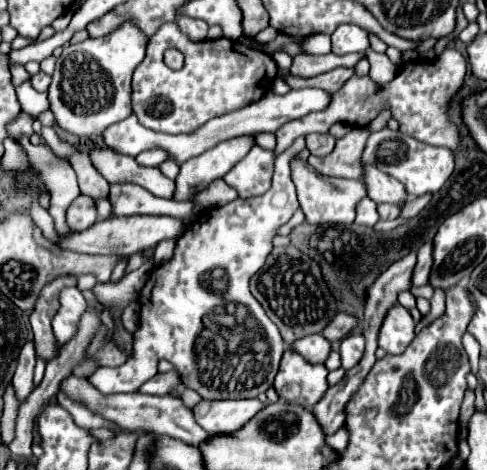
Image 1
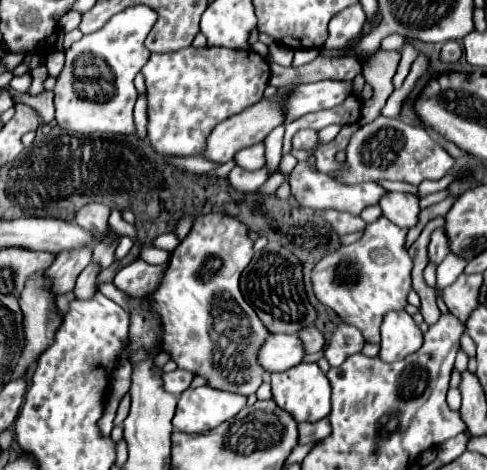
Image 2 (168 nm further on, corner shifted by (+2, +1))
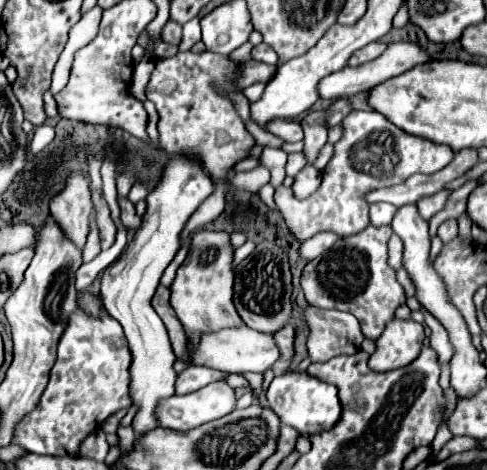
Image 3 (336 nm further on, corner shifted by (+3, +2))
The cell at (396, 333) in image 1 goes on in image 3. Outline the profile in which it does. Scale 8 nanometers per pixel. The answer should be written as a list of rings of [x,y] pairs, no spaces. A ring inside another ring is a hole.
[[[391,320],[377,340],[377,350],[369,358],[369,368],[375,372],[387,372],[411,364],[417,358],[423,340],[425,334],[419,322]]]

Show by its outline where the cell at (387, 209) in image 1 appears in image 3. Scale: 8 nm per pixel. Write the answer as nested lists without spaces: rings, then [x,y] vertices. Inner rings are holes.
[[[367,226],[353,236],[341,238],[333,248],[311,260],[301,276],[301,286],[309,304],[323,310],[351,312],[359,320],[363,336],[369,340],[377,340],[385,324],[395,318],[397,306],[405,304],[405,290],[397,282],[395,270],[387,264],[387,242],[391,234],[391,226]]]

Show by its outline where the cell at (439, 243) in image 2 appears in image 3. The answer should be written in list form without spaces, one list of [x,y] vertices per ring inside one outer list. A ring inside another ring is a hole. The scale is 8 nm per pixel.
[[[445,220],[439,230],[437,230],[437,236],[441,238],[443,244],[447,244],[449,240],[453,240],[457,236],[457,220]]]

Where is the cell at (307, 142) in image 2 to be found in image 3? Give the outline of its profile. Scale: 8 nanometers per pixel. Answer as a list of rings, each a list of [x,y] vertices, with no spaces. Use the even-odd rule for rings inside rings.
[[[273,120],[267,126],[267,130],[277,134],[279,138],[283,138],[285,142],[301,142],[305,136],[299,122],[287,122],[287,120]]]

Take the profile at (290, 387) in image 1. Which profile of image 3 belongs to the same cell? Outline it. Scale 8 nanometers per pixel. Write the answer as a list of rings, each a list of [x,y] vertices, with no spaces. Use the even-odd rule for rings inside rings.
[[[285,372],[281,376],[275,376],[267,390],[267,404],[283,424],[289,424],[301,434],[309,436],[321,430],[329,430],[341,414],[337,386],[327,384],[317,376],[309,376],[307,372]]]

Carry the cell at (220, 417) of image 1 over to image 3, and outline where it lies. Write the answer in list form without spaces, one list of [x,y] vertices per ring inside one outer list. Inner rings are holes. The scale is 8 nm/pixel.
[[[225,382],[207,384],[197,392],[185,396],[171,396],[161,400],[157,418],[163,428],[171,430],[193,430],[205,422],[227,416],[235,410],[235,390]]]

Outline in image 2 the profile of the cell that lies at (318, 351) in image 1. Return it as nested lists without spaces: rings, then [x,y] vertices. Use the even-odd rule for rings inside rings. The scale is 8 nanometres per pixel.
[[[270,335],[258,351],[258,365],[266,373],[286,371],[302,361],[302,341],[296,335]]]

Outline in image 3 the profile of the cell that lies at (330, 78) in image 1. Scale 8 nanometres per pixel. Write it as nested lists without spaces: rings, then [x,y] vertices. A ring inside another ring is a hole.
[[[371,42],[371,44],[367,44],[365,48],[357,50],[357,52],[349,58],[347,66],[359,66],[359,64],[365,64],[365,62],[369,62],[369,60],[377,58],[377,56],[379,56],[385,48],[387,48],[387,44],[381,44],[381,42]]]

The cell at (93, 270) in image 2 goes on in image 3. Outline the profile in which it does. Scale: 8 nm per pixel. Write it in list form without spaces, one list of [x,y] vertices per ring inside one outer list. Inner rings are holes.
[[[91,218],[91,232],[89,232],[87,244],[83,248],[83,262],[91,262],[99,252],[101,252],[101,248],[99,248],[99,232],[97,232],[97,226],[95,226],[95,222]]]

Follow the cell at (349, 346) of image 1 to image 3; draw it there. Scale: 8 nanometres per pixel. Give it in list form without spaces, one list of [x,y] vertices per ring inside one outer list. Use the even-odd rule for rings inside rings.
[[[309,306],[305,310],[305,318],[311,330],[307,348],[313,362],[325,362],[333,356],[353,354],[361,350],[363,334],[357,318],[349,312]]]

